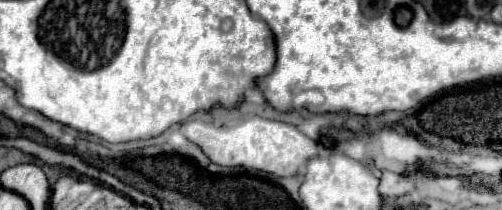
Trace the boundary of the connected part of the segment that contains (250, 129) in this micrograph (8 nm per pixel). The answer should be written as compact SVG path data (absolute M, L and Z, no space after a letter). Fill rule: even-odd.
M248 117L236 125L214 125L208 121L186 121L180 125L180 131L186 139L196 143L214 163L226 165L226 167L248 167L258 169L266 173L274 173L278 177L292 177L300 171L300 167L306 163L306 159L312 159L318 155L316 143L300 133L294 125L272 121L264 117Z

